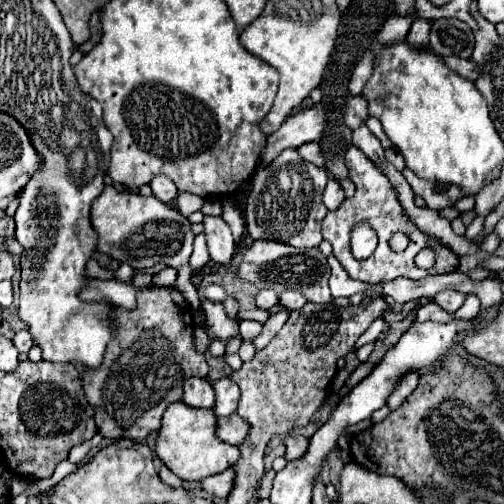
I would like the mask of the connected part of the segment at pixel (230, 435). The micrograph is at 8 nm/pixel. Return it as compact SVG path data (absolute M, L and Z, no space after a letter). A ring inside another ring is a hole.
M239 414L219 418L217 424L219 424L217 426L217 436L227 444L239 446L251 434L251 424L247 424L247 420L243 420Z

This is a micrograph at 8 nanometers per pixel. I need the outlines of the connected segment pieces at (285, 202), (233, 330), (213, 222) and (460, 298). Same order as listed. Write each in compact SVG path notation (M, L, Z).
M283 150L267 168L257 168L251 192L245 202L245 222L251 238L275 240L295 248L313 248L323 242L321 224L327 208L321 192L329 180L329 170L303 160L297 150Z
M203 300L203 308L205 308L207 324L211 328L213 338L219 338L219 340L227 342L231 336L235 336L239 332L237 322L225 316L225 310L223 310L221 304L213 304L209 300Z
M205 216L203 224L211 260L229 270L233 266L233 256L237 252L229 224L221 216Z
M443 290L443 292L439 292L433 300L435 300L443 310L447 310L449 314L453 314L453 312L457 312L457 310L463 306L465 296L463 296L461 292L455 292L455 290Z

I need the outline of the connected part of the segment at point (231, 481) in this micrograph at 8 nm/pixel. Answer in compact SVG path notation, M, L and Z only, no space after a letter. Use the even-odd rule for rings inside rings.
M229 468L221 474L215 474L215 476L209 476L205 480L201 480L203 484L203 490L211 496L217 496L217 498L227 498L231 494L231 488L235 486L235 470Z

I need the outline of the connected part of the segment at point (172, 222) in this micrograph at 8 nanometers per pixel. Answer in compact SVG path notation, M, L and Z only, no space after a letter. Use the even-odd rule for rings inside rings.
M107 186L103 194L91 206L91 224L99 232L97 250L109 254L119 262L127 262L133 268L147 268L155 264L167 264L179 270L177 290L183 292L189 304L201 304L195 286L191 284L189 256L193 246L191 222L183 218L175 208L159 202L155 196L141 196L137 192L119 192L113 186Z

